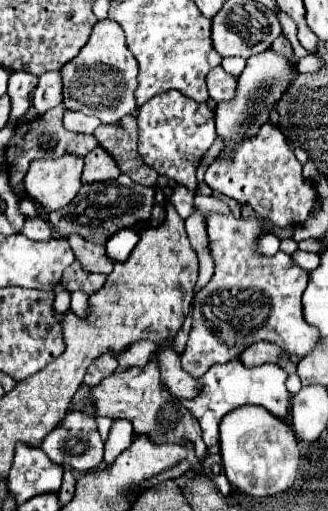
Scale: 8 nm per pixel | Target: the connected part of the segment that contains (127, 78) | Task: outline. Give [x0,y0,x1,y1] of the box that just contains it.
[61,19,139,123]

